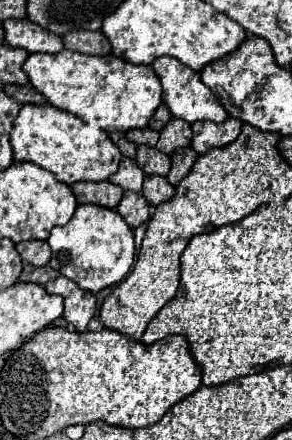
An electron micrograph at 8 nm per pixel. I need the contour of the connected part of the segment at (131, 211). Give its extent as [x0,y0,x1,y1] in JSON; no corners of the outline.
[116,193,150,229]

